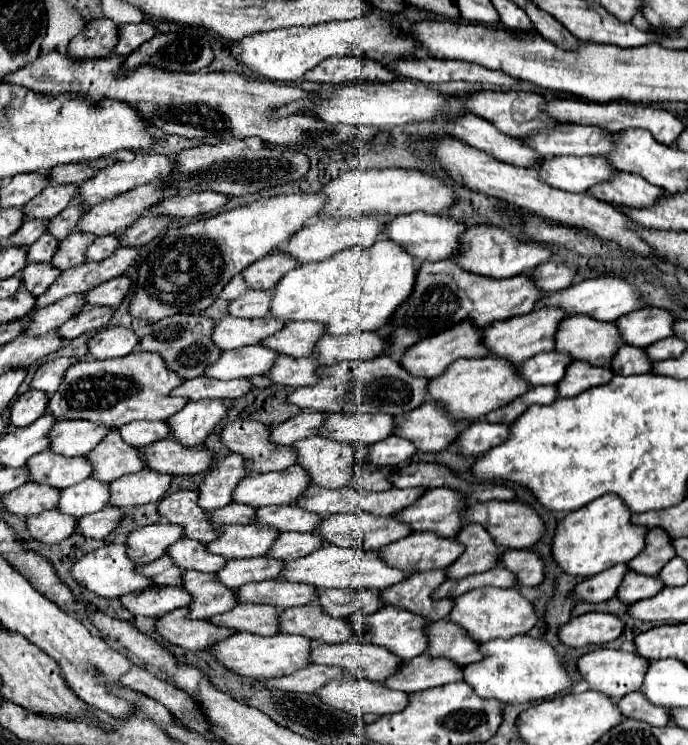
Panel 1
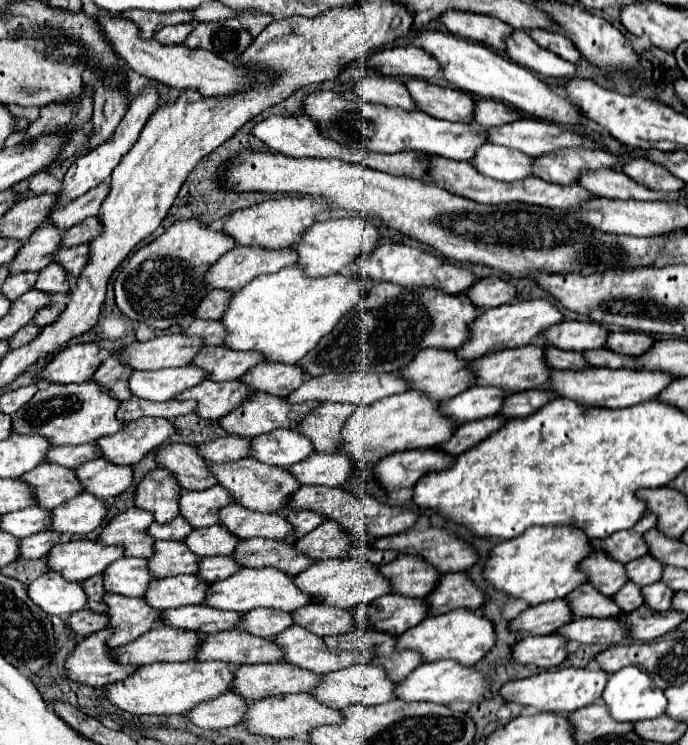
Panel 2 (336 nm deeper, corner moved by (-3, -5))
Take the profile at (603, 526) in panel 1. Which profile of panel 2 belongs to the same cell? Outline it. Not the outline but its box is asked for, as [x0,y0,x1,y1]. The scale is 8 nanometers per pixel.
[483,527,591,605]

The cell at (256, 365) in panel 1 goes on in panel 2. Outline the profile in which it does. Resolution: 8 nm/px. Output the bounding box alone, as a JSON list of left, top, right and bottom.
[129,365,203,401]

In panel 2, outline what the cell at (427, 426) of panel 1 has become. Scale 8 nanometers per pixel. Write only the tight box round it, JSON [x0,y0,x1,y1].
[297,403,353,453]

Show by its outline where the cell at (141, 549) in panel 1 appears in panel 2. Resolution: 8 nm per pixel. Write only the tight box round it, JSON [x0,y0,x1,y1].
[47,541,119,581]

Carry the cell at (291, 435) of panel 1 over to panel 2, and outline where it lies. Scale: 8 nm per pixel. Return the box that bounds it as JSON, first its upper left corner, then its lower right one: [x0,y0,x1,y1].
[197,435,249,463]

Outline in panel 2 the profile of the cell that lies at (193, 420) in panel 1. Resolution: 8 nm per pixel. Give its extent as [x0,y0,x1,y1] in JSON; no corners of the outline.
[95,419,173,465]

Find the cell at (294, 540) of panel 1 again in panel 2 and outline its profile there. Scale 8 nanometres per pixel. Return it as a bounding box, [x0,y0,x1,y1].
[197,555,241,583]

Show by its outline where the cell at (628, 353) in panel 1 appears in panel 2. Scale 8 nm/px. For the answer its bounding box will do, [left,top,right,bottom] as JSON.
[543,345,587,369]

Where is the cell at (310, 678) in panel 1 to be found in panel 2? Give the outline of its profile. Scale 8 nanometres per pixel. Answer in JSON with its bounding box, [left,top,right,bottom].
[185,691,249,729]

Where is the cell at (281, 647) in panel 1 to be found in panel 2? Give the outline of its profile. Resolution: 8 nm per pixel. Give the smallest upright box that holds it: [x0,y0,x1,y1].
[103,663,233,715]

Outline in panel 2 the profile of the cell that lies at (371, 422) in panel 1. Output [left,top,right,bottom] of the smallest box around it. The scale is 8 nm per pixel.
[249,429,311,467]

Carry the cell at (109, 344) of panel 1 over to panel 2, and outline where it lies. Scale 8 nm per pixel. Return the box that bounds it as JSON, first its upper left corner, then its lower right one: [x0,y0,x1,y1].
[37,343,99,383]

